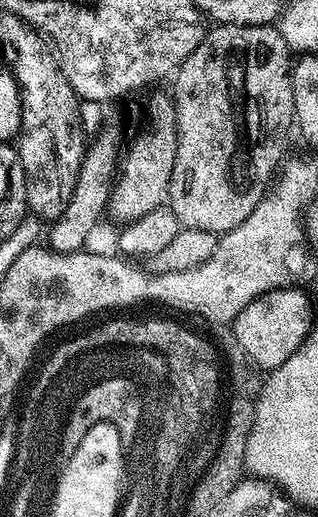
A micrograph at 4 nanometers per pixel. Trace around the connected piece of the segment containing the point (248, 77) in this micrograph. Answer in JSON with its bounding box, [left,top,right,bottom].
[167,23,296,233]

